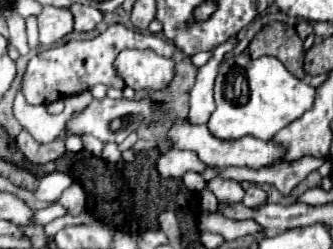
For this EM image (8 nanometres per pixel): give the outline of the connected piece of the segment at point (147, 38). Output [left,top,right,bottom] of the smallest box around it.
[21,24,175,106]

